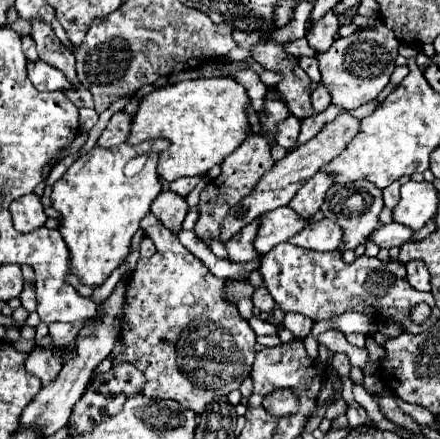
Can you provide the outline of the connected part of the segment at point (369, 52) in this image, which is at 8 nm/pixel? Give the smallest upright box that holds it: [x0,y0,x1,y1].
[317,21,399,111]

